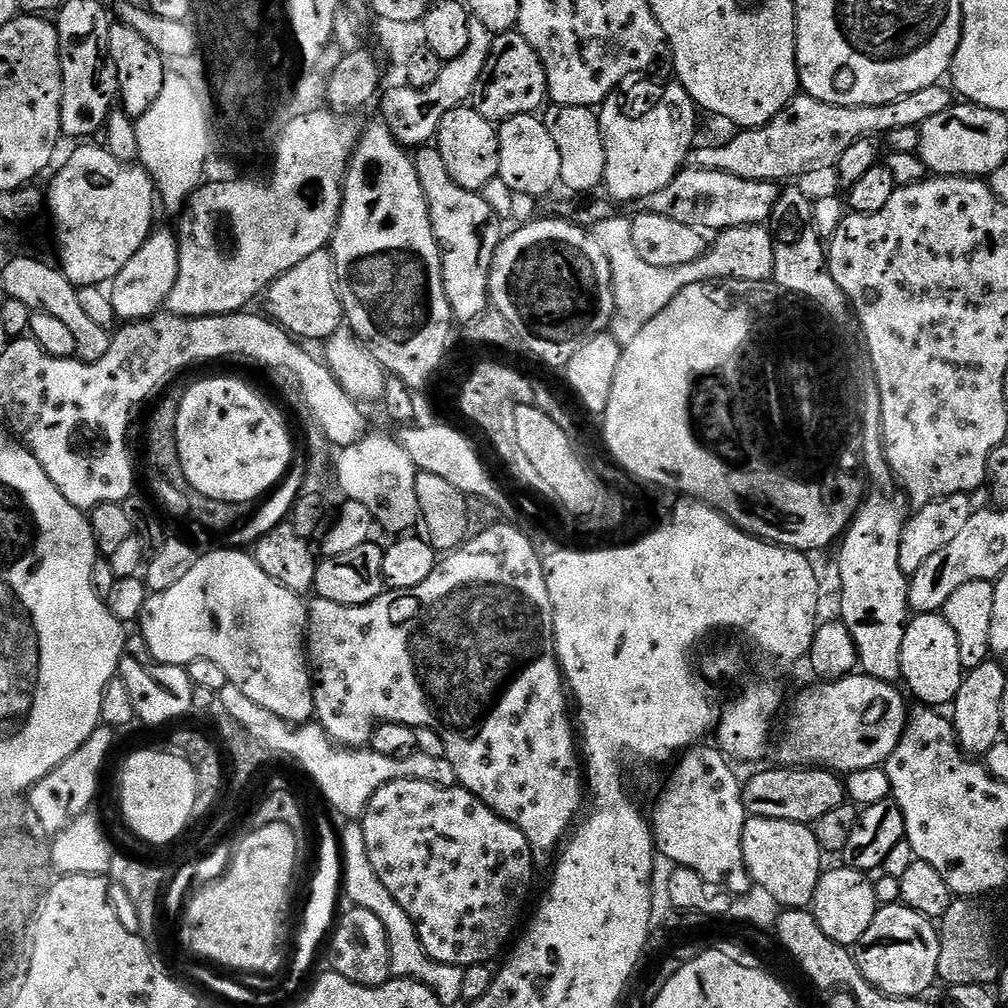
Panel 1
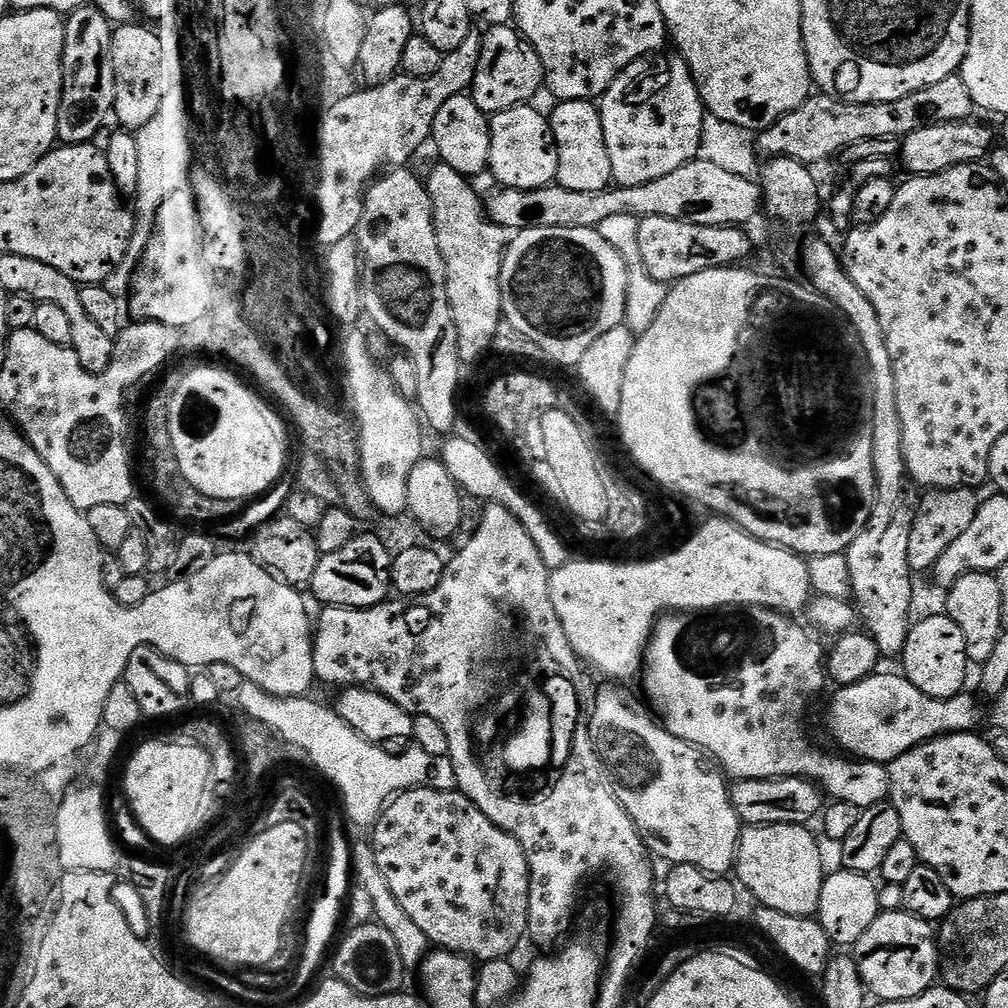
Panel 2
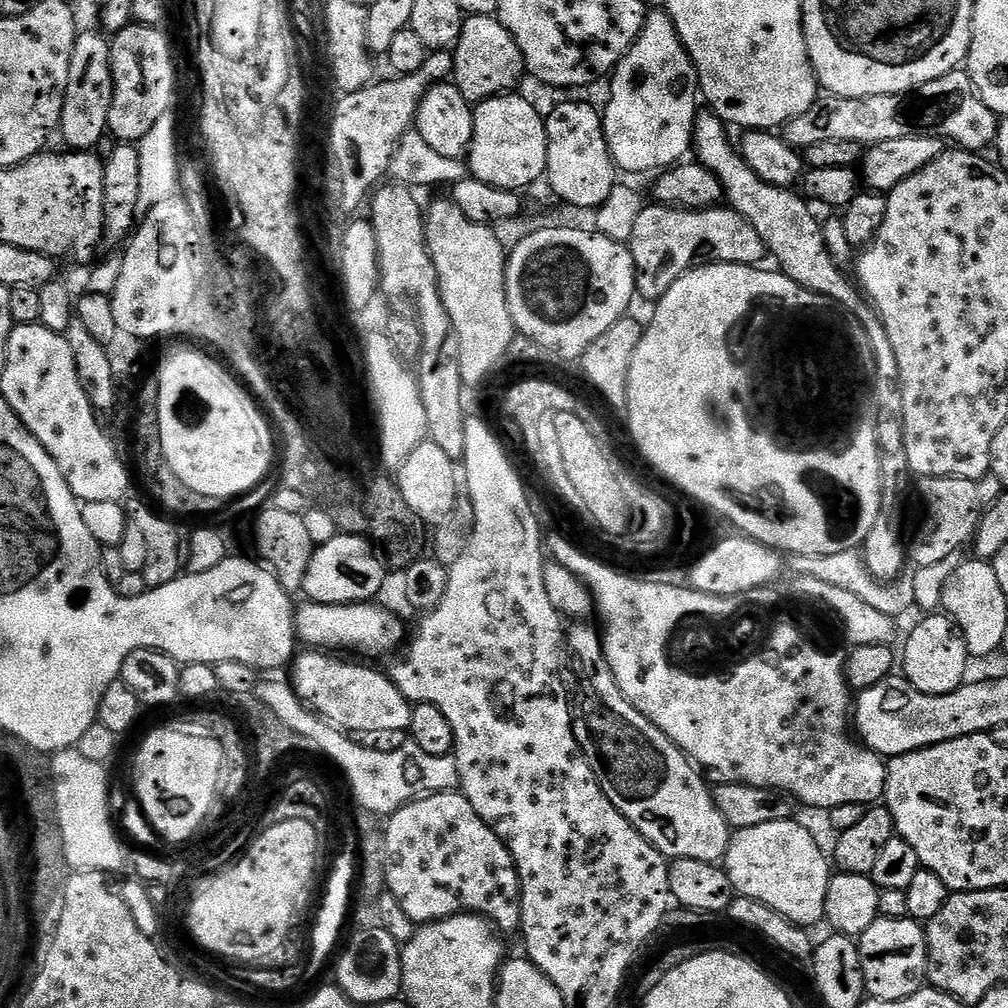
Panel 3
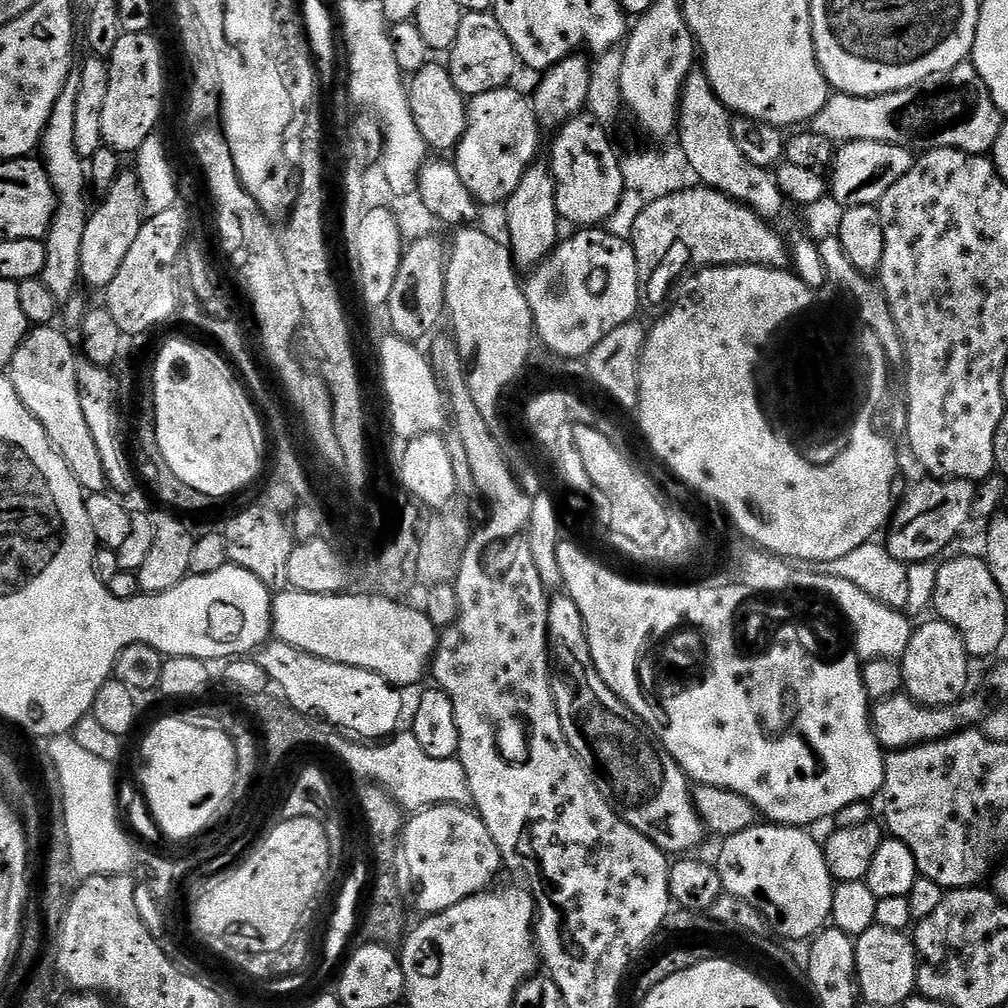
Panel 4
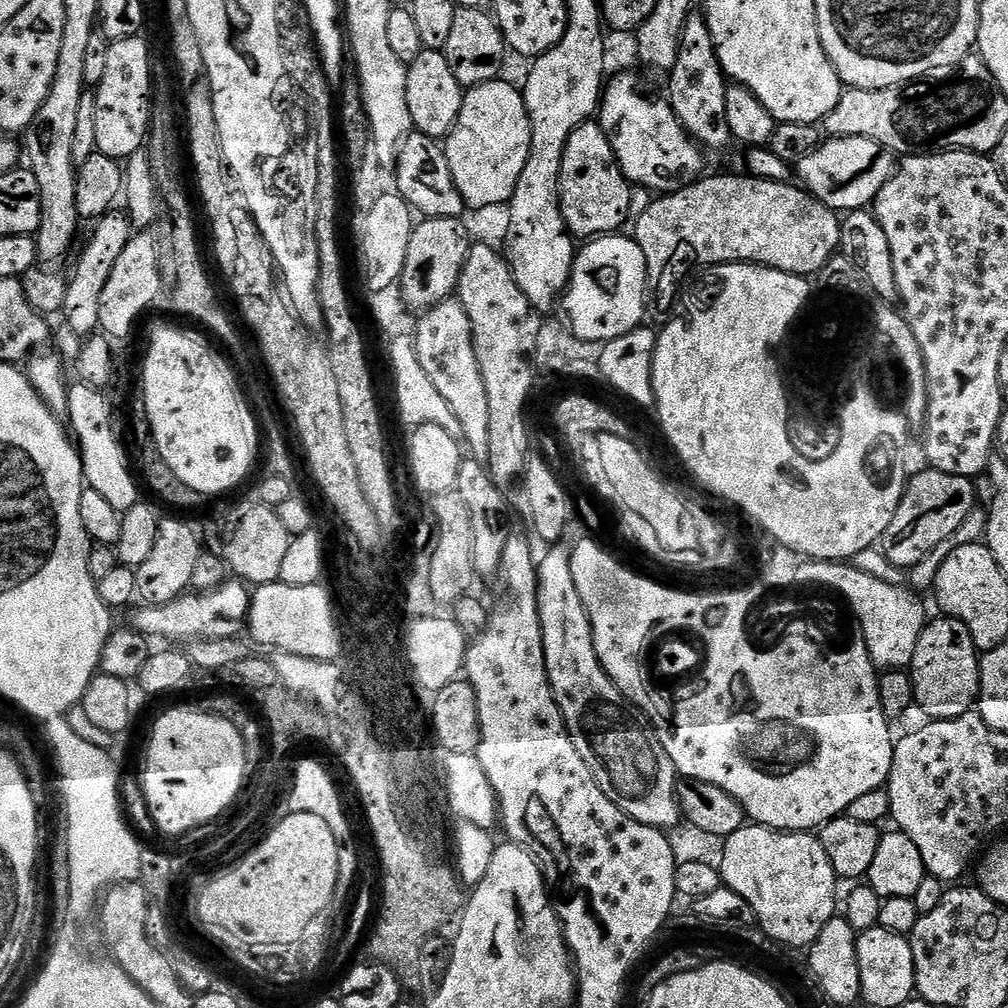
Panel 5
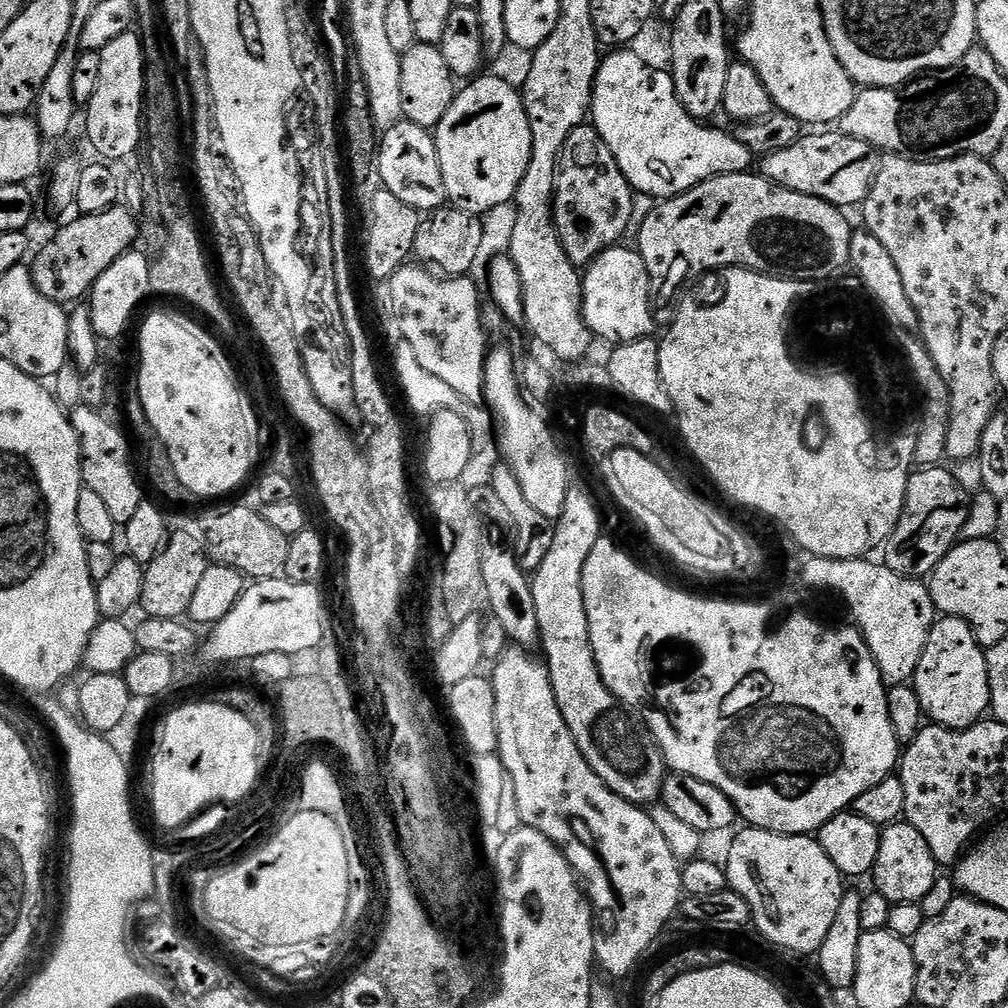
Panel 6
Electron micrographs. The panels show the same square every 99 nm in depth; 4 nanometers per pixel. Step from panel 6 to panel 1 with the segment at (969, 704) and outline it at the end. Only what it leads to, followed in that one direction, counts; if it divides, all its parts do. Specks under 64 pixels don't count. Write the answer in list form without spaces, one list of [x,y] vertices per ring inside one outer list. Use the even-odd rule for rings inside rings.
[[[935,612],[913,615],[904,630],[898,659],[900,659],[900,672],[908,683],[907,691],[909,693],[912,691],[924,703],[921,705],[948,706],[956,699],[966,669],[958,646],[958,634],[954,634],[954,626],[950,626],[950,622],[946,622],[943,615]]]

